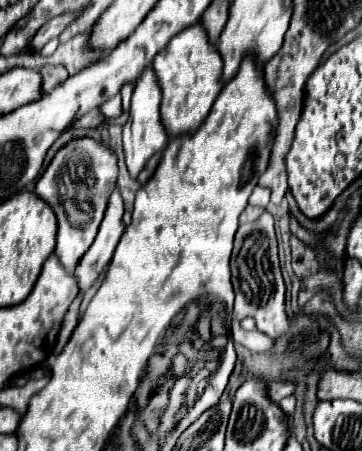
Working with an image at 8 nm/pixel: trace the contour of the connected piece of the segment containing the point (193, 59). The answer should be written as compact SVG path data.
M196 23L180 31L176 37L172 37L172 41L154 57L152 69L162 91L160 117L168 133L168 141L194 133L210 113L210 107L222 89L220 85L222 59L216 47L214 45L210 47L208 35L202 29L202 25Z

